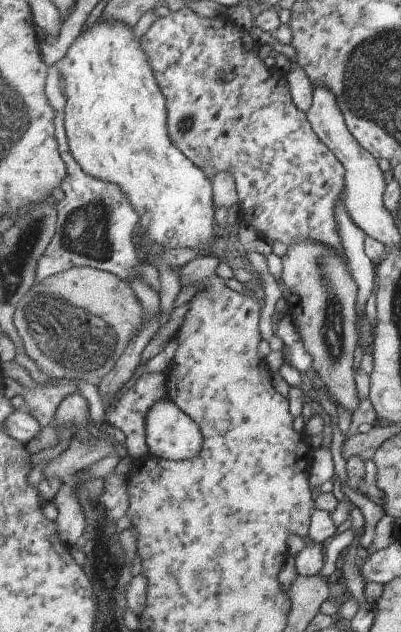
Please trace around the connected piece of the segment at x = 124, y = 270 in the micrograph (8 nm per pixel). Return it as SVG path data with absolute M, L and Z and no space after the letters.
M69 145L60 152L66 160L68 171L68 176L63 182L65 198L54 202L59 214L57 234L45 250L45 254L39 258L37 283L76 267L89 266L115 274L127 283L129 278L143 278L161 295L163 284L159 270L150 260L145 262L145 266L141 264L142 255L133 240L133 232L135 226L141 222L141 214L133 208L119 184L99 180L87 174L73 157Z

